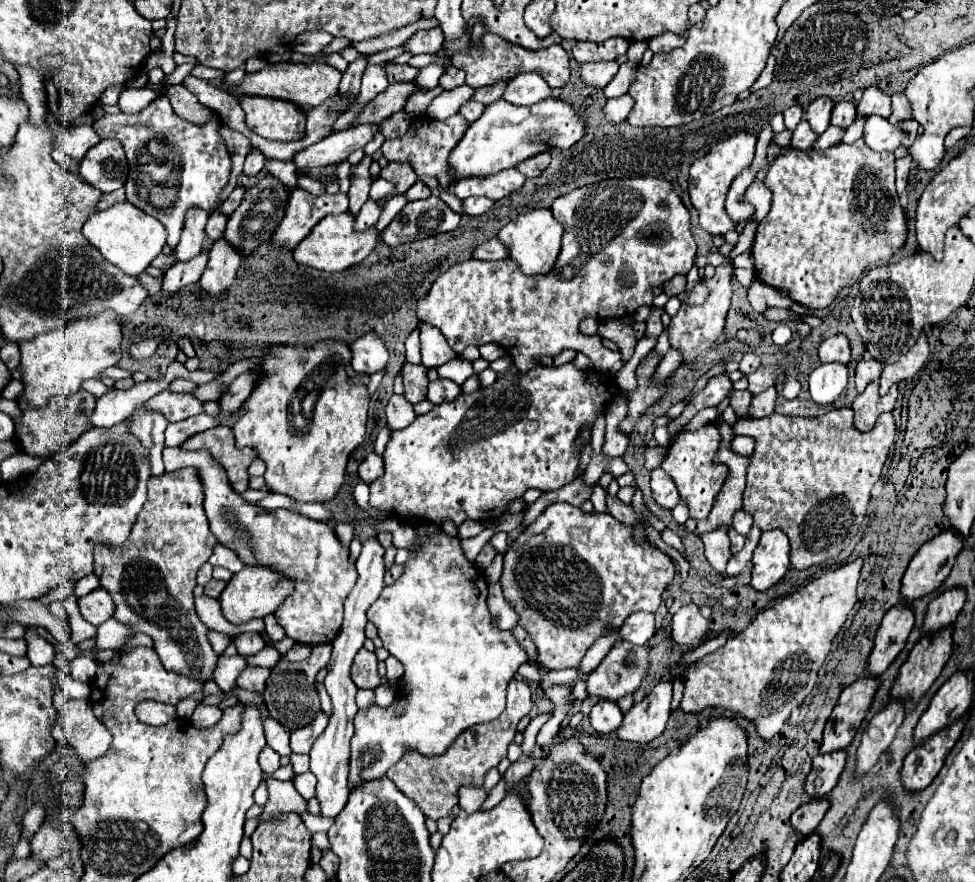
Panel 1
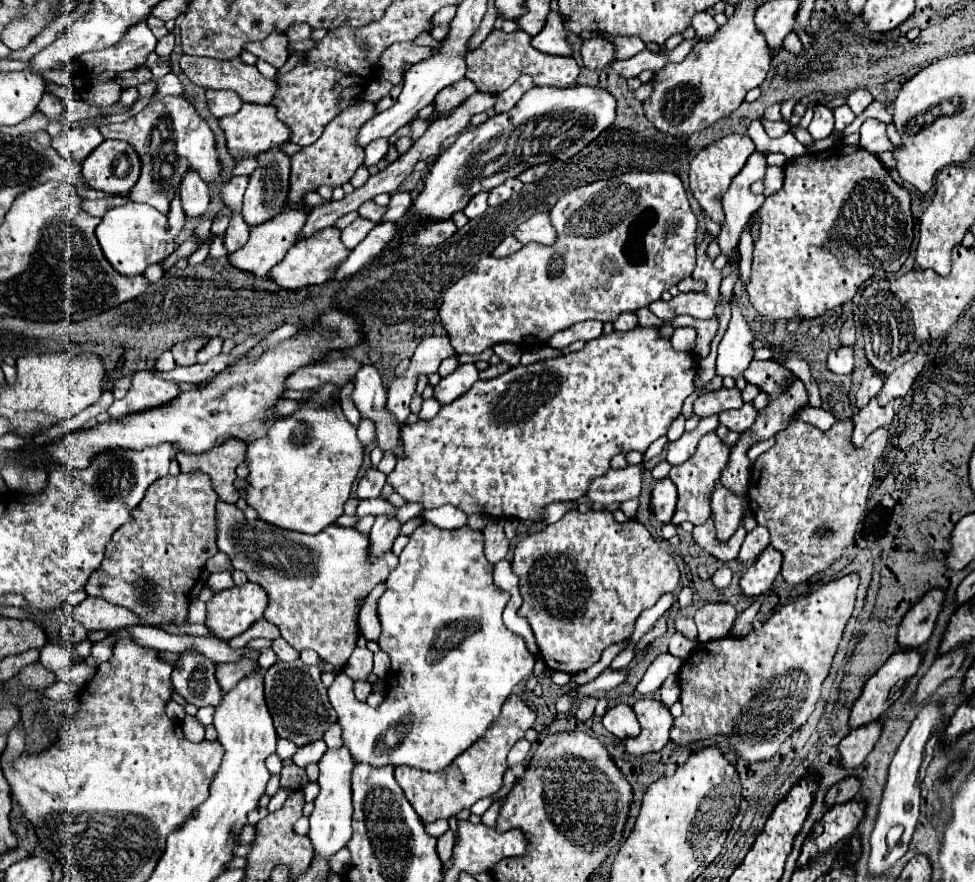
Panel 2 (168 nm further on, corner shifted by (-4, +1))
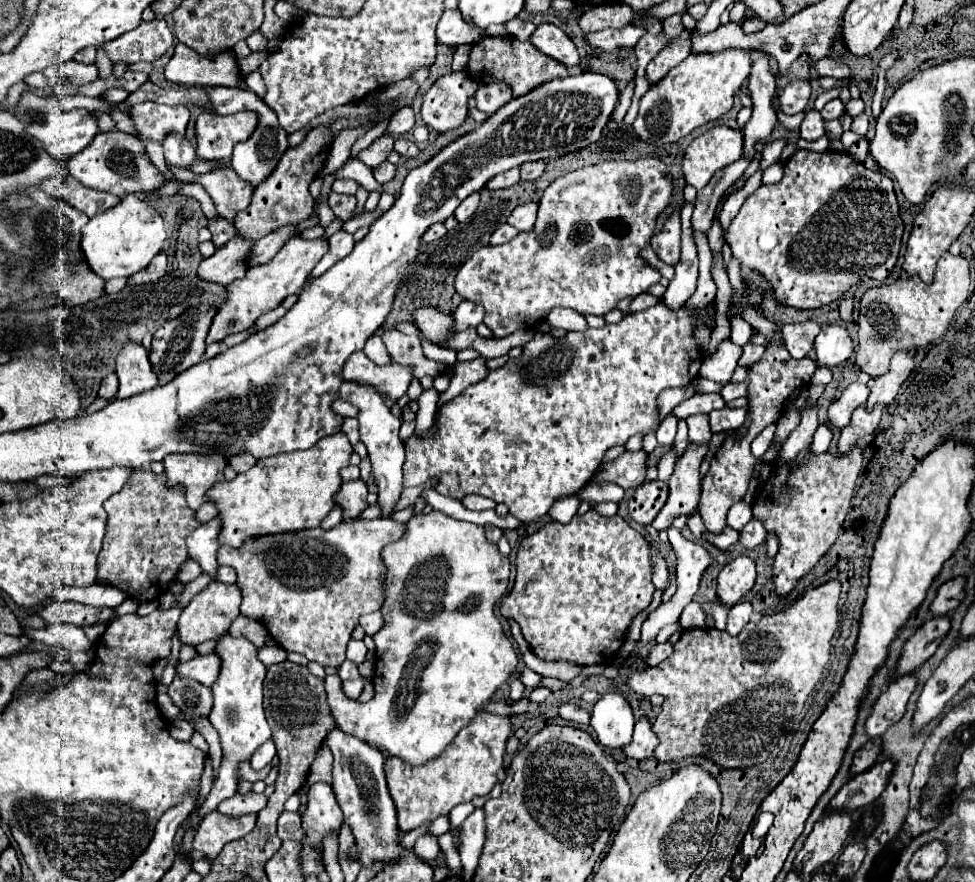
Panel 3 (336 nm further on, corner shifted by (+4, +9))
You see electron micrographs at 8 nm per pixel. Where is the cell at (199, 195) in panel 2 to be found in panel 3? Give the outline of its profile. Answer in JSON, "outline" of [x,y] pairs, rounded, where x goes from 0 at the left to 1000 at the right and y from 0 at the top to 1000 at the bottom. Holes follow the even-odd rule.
{"outline":[[[173,152],[173,156],[167,156],[165,166],[169,172],[169,181],[173,181],[175,186],[192,188],[202,181],[198,163],[192,156],[186,156],[184,152]]]}

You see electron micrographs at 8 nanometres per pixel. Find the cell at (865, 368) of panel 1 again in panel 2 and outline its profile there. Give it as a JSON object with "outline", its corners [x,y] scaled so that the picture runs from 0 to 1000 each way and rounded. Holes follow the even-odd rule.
{"outline":[[[899,422],[893,424],[891,429],[887,429],[887,431],[883,433],[881,444],[879,444],[879,460],[883,463],[883,460],[887,460],[895,449],[899,449],[902,442],[904,442],[904,438],[906,438],[906,429],[904,429]]]}

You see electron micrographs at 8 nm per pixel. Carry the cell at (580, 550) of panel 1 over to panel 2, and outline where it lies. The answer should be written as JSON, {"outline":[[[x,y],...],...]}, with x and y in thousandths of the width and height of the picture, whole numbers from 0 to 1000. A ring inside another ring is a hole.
{"outline":[[[584,578],[573,592],[538,608],[528,619],[524,644],[532,655],[536,678],[532,698],[543,703],[559,755],[586,764],[602,760],[616,746],[623,732],[645,723],[655,696],[696,664],[692,635],[670,612],[666,601],[651,587],[635,594],[623,578],[606,578],[602,583]]]}

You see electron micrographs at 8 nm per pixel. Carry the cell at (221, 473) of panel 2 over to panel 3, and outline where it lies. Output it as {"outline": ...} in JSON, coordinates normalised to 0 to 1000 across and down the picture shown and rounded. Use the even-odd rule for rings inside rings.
{"outline":[[[173,515],[167,522],[171,551],[188,551],[192,571],[202,578],[210,569],[212,556],[229,546],[231,519],[227,515]]]}

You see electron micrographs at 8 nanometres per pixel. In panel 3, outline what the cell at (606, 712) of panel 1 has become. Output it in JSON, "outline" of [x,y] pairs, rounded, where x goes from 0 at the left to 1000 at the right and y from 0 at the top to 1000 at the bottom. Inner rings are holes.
{"outline":[[[621,787],[608,803],[606,825],[612,832],[612,841],[621,848],[639,848],[647,841],[649,807],[645,796],[635,787]]]}

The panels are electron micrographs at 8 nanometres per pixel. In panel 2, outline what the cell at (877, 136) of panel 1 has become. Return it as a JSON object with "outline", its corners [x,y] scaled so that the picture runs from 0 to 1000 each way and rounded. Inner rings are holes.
{"outline":[[[889,134],[883,143],[883,168],[902,177],[906,172],[914,172],[918,166],[910,154],[908,141],[897,134]]]}

